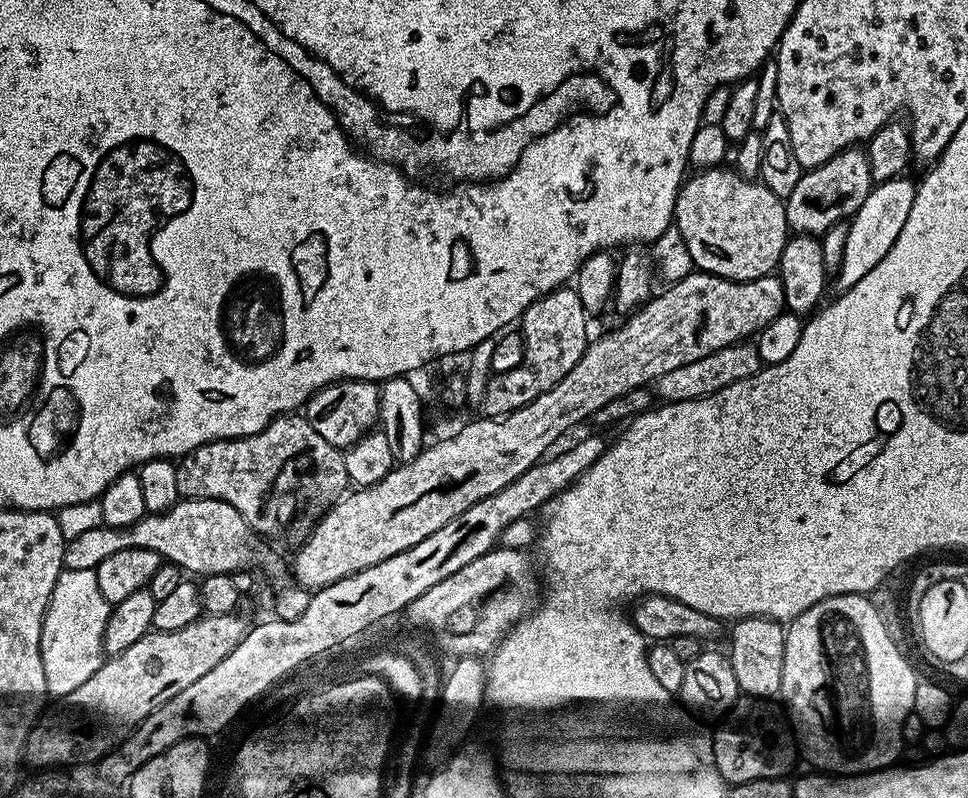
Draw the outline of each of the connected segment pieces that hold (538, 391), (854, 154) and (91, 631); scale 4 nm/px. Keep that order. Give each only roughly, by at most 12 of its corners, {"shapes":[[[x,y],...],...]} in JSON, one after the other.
{"shapes":[[[575,287],[522,317],[524,357],[484,392],[499,418],[550,390],[588,349]],[[867,151],[801,175],[784,209],[793,233],[820,238],[855,216],[873,187]],[[96,569],[61,572],[42,622],[48,696],[106,659]]]}

